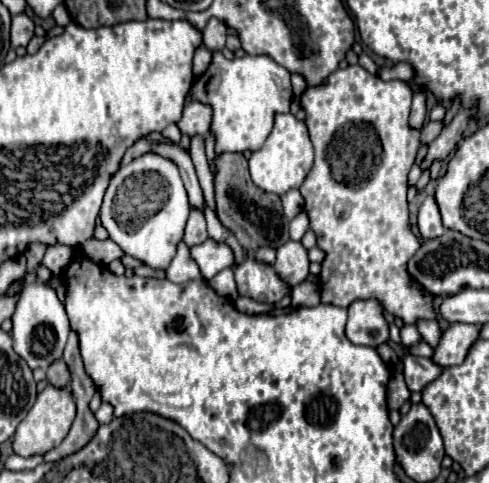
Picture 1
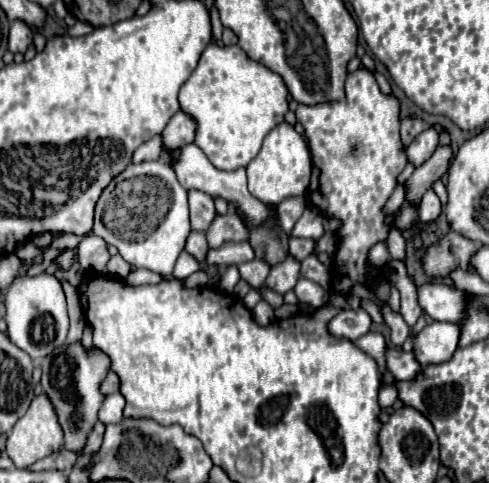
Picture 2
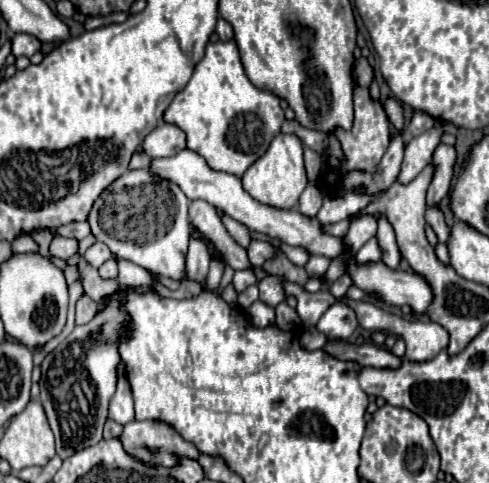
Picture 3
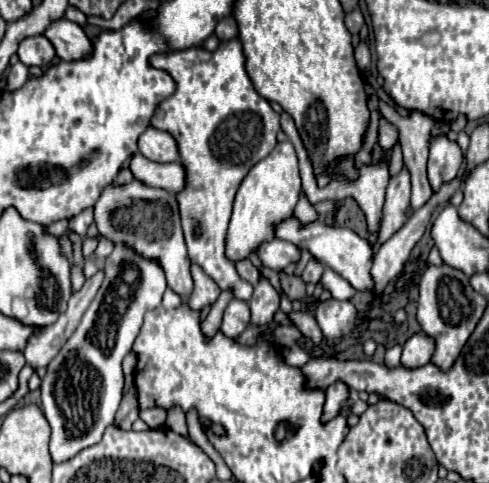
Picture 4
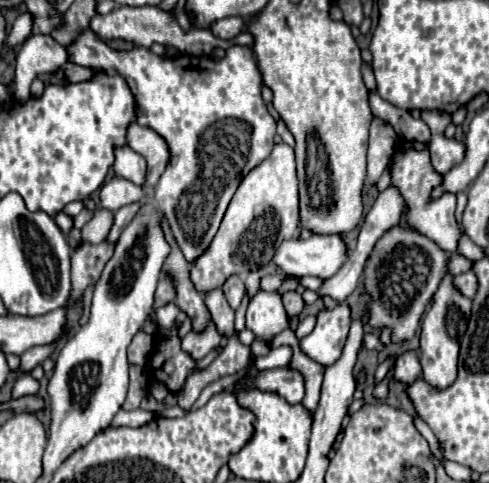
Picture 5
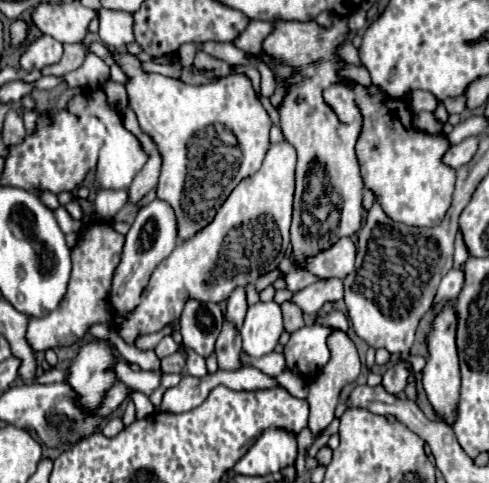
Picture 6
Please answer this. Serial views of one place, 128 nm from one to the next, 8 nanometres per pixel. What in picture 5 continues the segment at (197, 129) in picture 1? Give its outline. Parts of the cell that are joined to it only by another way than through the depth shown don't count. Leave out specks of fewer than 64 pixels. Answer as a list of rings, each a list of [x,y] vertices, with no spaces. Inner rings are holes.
[[[132,122],[126,128],[126,140],[134,152],[138,152],[146,158],[148,172],[146,172],[144,188],[152,188],[160,180],[160,176],[162,176],[162,172],[170,160],[170,152],[168,152],[164,138],[158,136],[154,130]]]

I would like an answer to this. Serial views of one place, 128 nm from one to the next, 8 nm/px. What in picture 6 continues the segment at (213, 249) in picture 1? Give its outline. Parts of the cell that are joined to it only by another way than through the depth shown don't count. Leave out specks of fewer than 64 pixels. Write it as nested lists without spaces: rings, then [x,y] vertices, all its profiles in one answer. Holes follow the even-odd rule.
[[[340,238],[330,250],[324,250],[308,260],[306,270],[320,278],[344,278],[354,268],[354,256],[354,242],[350,238]]]

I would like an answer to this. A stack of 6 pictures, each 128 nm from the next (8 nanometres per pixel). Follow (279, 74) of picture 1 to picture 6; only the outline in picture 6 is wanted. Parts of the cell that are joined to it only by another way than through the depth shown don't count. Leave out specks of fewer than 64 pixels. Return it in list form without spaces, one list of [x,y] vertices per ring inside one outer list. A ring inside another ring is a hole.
[[[128,52],[114,56],[124,68],[124,72],[130,76],[126,84],[130,108],[136,112],[144,134],[148,134],[154,140],[162,156],[158,198],[172,204],[178,220],[178,238],[188,240],[188,236],[194,236],[200,228],[204,228],[204,224],[212,222],[212,216],[216,216],[216,208],[224,204],[224,200],[230,196],[236,184],[252,176],[260,168],[270,146],[268,112],[258,102],[256,92],[244,74],[230,74],[206,86],[190,86],[176,78],[144,72],[140,68],[140,62]],[[236,288],[236,292],[232,292],[232,296],[226,302],[224,318],[236,328],[240,328],[244,322],[244,316],[246,316],[246,294],[242,288]]]

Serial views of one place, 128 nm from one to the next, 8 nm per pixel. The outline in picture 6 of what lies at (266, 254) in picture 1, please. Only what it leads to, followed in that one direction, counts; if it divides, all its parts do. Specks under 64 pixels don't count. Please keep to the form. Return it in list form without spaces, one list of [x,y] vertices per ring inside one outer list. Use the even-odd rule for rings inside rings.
[[[188,350],[186,366],[188,366],[188,374],[206,376],[206,360],[202,356],[196,356],[196,352],[192,352],[192,350]]]

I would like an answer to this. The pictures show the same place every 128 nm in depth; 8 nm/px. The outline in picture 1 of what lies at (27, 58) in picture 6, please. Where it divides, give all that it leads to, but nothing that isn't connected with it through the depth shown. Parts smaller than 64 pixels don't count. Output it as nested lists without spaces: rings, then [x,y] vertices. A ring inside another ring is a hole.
[[[26,14],[12,16],[12,48],[28,46],[34,36],[34,22]]]

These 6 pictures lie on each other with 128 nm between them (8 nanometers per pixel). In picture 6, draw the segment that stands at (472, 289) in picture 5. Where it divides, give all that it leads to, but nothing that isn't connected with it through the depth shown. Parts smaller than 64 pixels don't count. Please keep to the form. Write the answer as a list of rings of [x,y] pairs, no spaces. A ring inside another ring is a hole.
[[[450,270],[450,272],[442,278],[442,282],[440,282],[432,306],[436,306],[438,302],[442,302],[444,298],[456,298],[458,292],[460,292],[460,288],[462,288],[462,284],[464,284],[464,274],[462,274],[462,270]]]

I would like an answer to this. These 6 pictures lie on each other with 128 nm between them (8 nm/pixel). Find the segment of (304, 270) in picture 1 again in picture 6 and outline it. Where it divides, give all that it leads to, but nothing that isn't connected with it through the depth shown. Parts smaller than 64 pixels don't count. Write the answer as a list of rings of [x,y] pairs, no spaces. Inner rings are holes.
[[[258,302],[248,308],[244,328],[240,328],[242,350],[252,358],[260,358],[276,348],[282,332],[280,306],[276,302]]]

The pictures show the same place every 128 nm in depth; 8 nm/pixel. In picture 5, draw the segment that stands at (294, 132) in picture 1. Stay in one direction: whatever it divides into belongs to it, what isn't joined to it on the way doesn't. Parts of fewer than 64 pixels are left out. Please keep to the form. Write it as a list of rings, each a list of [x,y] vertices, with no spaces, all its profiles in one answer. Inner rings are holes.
[[[276,144],[272,154],[260,164],[256,166],[248,176],[244,176],[244,180],[240,182],[236,194],[232,196],[228,210],[222,218],[222,224],[216,232],[216,236],[212,238],[210,246],[194,260],[190,262],[190,280],[196,288],[198,294],[206,294],[212,292],[214,288],[222,288],[224,282],[232,276],[232,274],[242,274],[248,270],[256,270],[264,264],[270,264],[274,258],[276,248],[288,240],[294,238],[298,230],[298,178],[296,178],[296,162],[294,162],[294,150],[288,144]]]

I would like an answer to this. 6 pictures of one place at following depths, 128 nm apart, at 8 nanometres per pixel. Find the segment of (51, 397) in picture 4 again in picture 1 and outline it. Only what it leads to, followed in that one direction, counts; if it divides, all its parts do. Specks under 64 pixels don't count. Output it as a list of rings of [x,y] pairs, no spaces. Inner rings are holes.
[[[64,358],[52,362],[46,370],[46,380],[48,384],[52,384],[54,388],[68,388],[70,386],[70,370],[64,362]]]

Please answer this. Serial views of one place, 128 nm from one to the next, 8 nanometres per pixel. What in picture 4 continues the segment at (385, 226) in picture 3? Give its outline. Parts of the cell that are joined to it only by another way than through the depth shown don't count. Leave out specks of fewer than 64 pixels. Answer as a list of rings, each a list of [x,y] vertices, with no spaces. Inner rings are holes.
[[[286,112],[281,113],[280,125],[295,148],[299,161],[302,188],[304,188],[308,200],[310,200],[312,204],[318,204],[318,202],[322,202],[322,200],[342,200],[342,198],[346,198],[346,196],[352,196],[352,198],[358,202],[358,206],[364,210],[366,218],[368,218],[368,228],[370,228],[370,232],[372,232],[372,234],[370,234],[370,242],[374,242],[374,240],[376,240],[376,224],[380,224],[380,212],[382,212],[382,204],[384,204],[384,192],[386,192],[386,186],[388,186],[388,180],[390,180],[390,176],[388,176],[388,160],[384,158],[384,160],[380,160],[376,166],[360,164],[360,176],[358,176],[356,180],[352,180],[352,184],[348,184],[348,180],[336,180],[336,184],[328,184],[328,188],[318,188],[313,175],[311,160],[304,148],[304,144],[292,117]]]

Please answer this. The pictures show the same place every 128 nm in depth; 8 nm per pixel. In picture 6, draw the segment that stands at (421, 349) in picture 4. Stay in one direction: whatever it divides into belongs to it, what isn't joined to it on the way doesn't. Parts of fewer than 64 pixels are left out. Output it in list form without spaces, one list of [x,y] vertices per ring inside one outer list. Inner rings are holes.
[[[396,364],[384,372],[382,386],[388,394],[400,394],[406,388],[406,378],[408,378],[408,370],[404,368],[404,364]]]

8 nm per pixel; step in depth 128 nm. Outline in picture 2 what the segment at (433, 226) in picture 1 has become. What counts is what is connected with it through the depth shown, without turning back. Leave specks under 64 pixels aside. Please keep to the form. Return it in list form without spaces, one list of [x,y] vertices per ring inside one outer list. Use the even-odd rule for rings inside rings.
[[[428,190],[424,194],[424,200],[420,204],[420,222],[434,222],[440,216],[440,200],[434,190]]]

